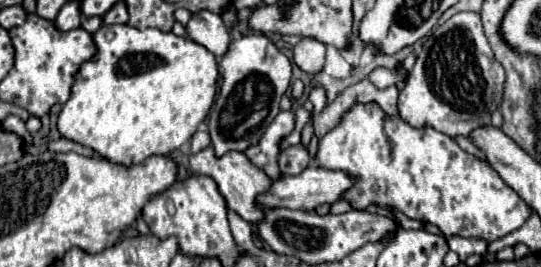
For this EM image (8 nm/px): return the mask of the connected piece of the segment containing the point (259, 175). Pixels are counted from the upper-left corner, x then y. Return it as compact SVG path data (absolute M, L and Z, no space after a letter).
M212 147L190 155L190 169L196 175L208 175L218 183L220 193L224 195L228 207L236 211L244 221L248 221L252 227L258 227L260 221L264 221L264 213L268 209L256 209L256 193L264 193L268 189L268 181L272 181L260 167L256 167L244 153L226 153L224 157L216 157Z

